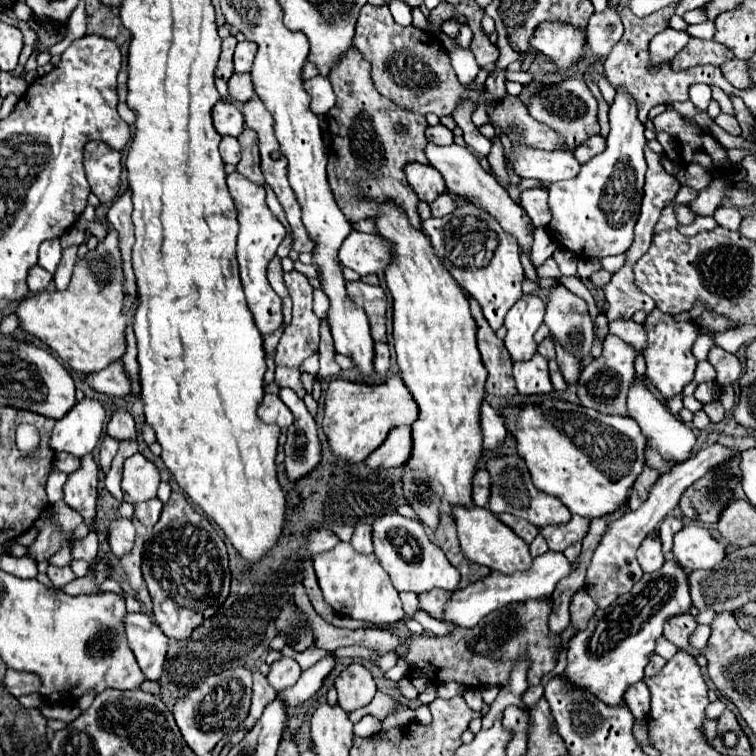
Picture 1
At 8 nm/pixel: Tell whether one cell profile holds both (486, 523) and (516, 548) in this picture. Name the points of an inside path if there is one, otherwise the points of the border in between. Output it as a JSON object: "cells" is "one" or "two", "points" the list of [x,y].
{"cells":"one","points":[[497,536]]}

